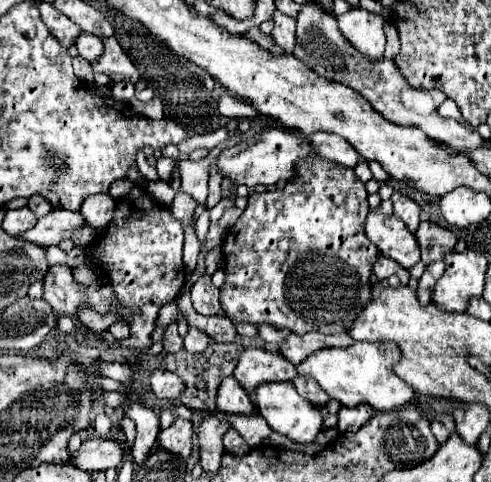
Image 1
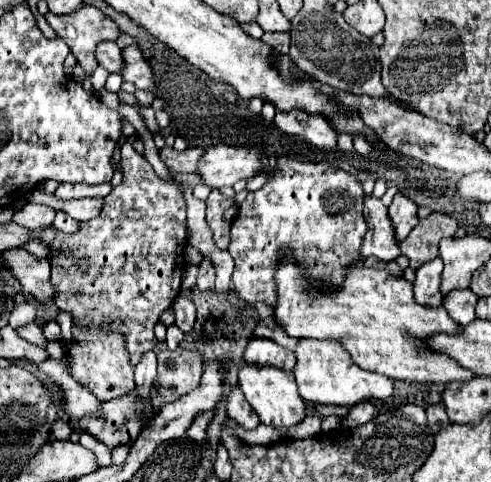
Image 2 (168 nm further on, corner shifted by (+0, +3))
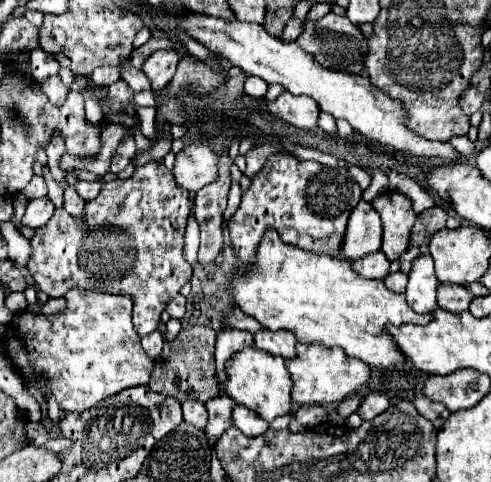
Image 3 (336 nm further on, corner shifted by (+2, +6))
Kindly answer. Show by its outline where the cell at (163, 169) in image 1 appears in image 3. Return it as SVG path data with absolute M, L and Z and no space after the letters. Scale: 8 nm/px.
M155 51L143 63L143 73L149 77L155 95L171 81L177 63L179 63L179 53L177 51Z

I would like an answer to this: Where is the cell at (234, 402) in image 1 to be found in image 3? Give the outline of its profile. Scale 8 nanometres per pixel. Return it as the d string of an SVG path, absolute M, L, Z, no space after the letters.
M237 405L237 409L233 409L233 425L241 429L247 437L263 435L269 429L267 421L263 421L261 417L257 417L257 413L253 413L251 409L245 409L243 405Z

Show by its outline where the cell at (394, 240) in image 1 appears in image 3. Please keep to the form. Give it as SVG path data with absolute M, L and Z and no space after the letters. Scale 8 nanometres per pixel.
M361 199L359 205L349 215L341 257L355 261L379 249L381 249L381 219L377 217L373 205Z

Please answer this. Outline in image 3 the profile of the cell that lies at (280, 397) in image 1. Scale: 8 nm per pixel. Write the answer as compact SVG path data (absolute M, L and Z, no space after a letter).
M249 347L225 363L225 395L235 399L239 405L245 405L257 411L265 421L273 421L279 415L287 415L291 411L291 387L293 381L285 367L285 359L261 351L257 347Z

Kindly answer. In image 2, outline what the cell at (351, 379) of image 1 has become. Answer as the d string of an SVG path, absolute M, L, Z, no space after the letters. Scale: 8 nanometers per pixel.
M301 340L295 348L297 366L293 370L299 394L309 404L337 404L337 406L353 406L363 400L387 400L395 392L395 384L387 376L379 376L375 372L367 372L359 368L345 346L337 340Z

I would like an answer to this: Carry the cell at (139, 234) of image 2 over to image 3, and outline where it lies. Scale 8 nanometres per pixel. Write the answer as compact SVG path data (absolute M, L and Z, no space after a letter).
M147 163L125 181L105 183L99 197L89 201L81 215L73 217L65 209L57 209L45 227L31 237L31 257L27 269L37 287L49 297L63 297L69 289L95 289L113 295L127 295L133 301L133 323L143 337L159 327L161 313L169 299L191 281L191 265L183 259L183 237L189 215L189 193L173 185L173 173L163 163Z

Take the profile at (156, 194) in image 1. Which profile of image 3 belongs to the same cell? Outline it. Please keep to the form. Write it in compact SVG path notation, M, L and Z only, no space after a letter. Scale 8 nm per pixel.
M289 91L279 95L275 101L267 103L267 109L277 119L295 125L299 129L315 129L319 105L309 97L297 97Z

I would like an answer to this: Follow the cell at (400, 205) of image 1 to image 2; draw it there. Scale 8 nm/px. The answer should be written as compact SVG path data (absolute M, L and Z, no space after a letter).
M395 194L389 206L389 216L393 220L397 240L405 240L405 236L417 226L417 204L403 194Z

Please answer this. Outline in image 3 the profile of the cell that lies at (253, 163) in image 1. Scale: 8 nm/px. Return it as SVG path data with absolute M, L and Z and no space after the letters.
M187 145L175 155L173 177L181 189L197 193L203 185L215 181L217 155L209 145Z

